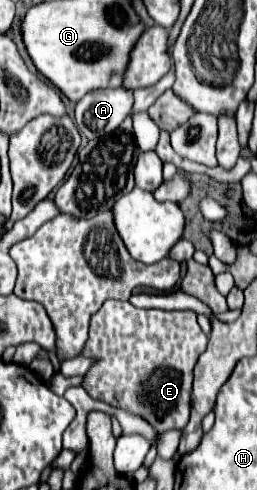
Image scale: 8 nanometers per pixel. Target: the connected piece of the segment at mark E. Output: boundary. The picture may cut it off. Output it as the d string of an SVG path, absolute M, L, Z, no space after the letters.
M110 300L94 314L82 356L94 360L82 388L110 406L144 418L158 434L186 426L194 362L206 350L206 334L192 310L142 310L130 302Z

